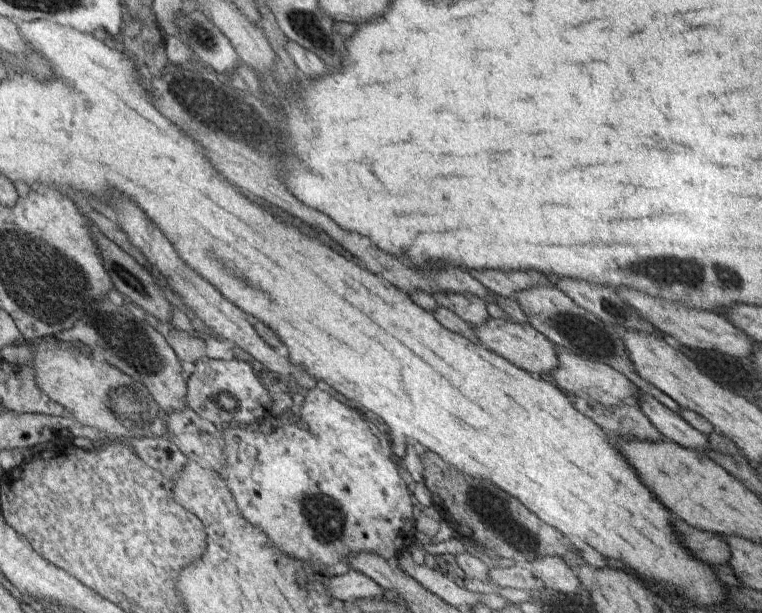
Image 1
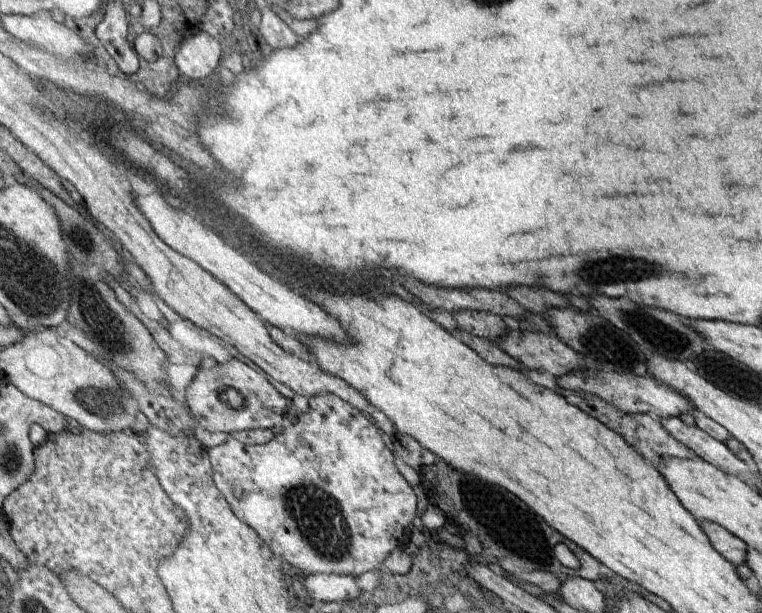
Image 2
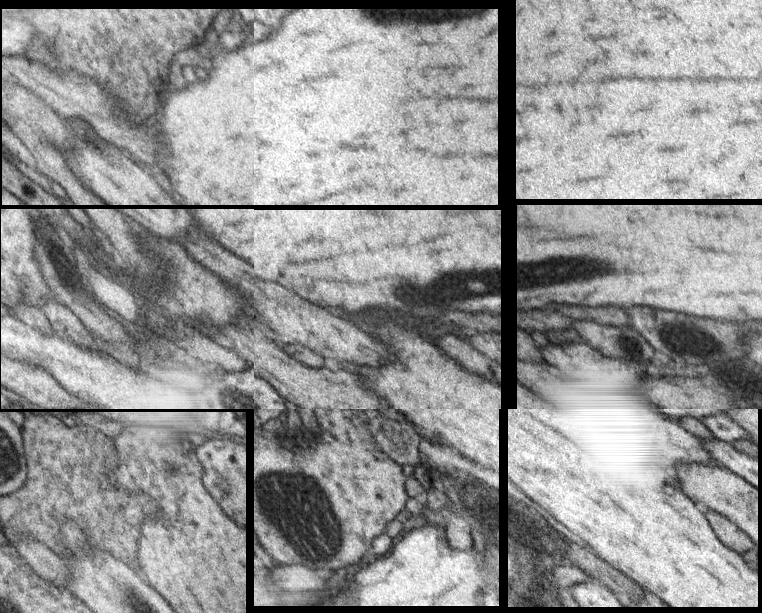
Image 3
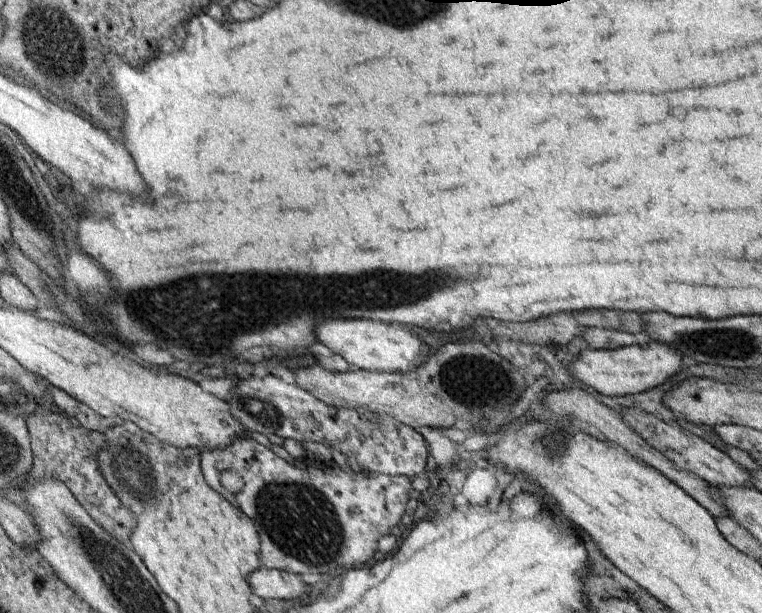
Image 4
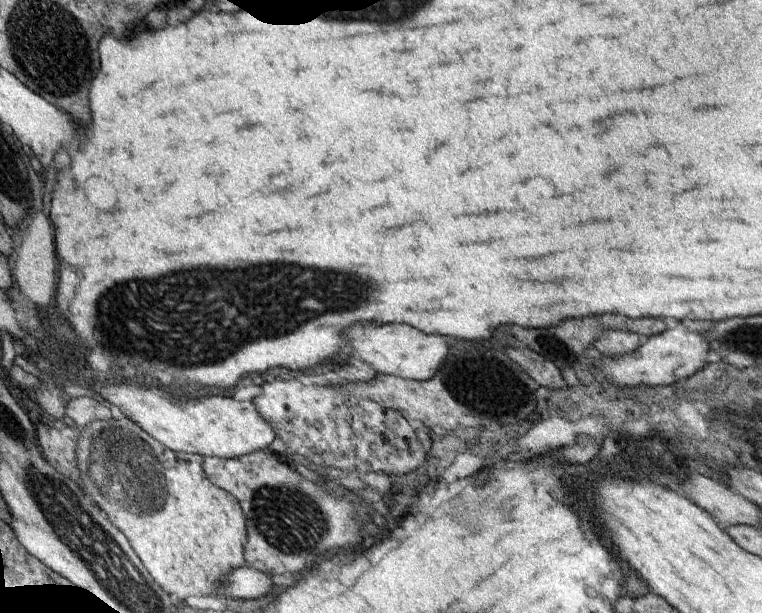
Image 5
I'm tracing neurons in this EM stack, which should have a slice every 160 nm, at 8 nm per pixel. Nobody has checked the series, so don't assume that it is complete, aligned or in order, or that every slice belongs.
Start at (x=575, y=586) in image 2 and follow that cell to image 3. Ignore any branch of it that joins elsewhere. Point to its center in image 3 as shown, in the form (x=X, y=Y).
(x=595, y=599)

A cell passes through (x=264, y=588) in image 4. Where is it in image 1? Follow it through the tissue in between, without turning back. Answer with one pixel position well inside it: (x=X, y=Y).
(x=353, y=586)

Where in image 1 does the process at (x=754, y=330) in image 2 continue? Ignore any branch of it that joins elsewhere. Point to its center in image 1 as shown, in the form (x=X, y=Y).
(x=696, y=329)

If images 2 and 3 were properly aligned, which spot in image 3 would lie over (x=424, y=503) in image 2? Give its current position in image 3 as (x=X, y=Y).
(x=414, y=495)

